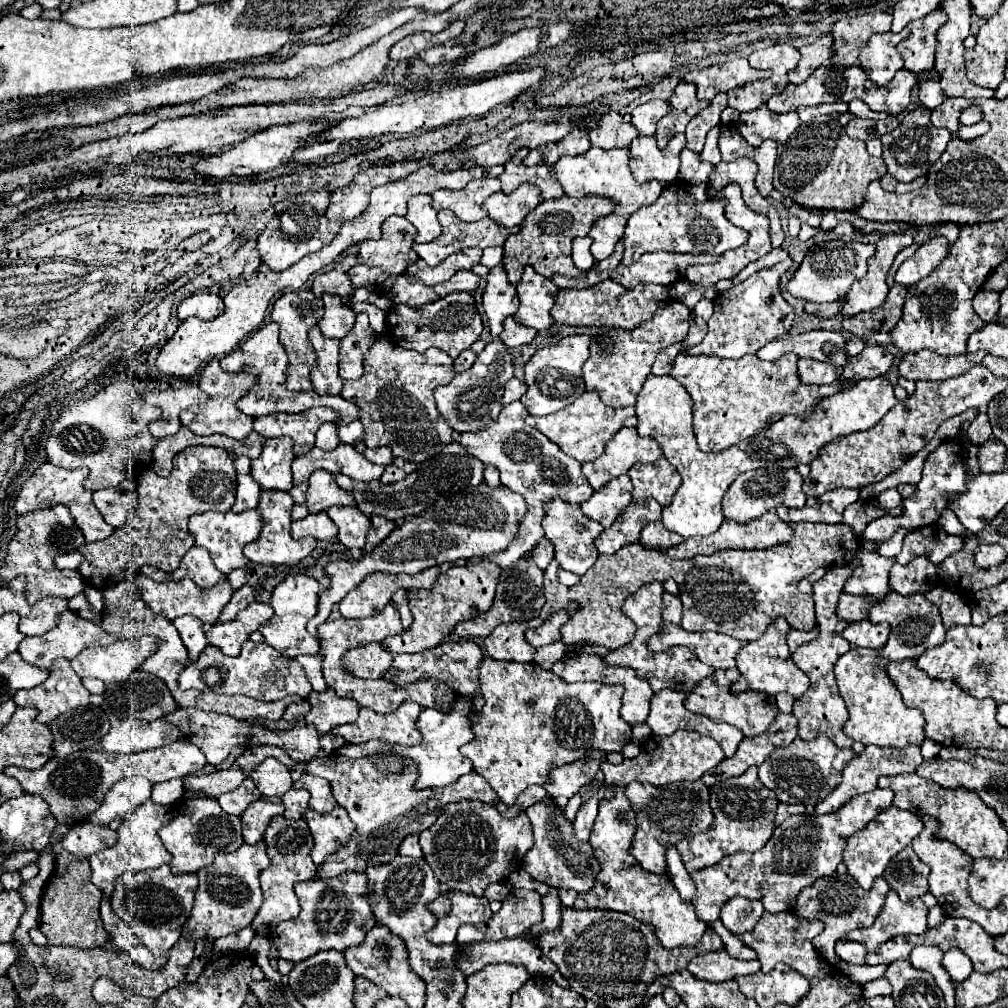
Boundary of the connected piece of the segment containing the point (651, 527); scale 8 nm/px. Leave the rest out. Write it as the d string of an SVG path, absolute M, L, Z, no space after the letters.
M660 522L646 524L642 528L642 538L640 538L644 548L650 548L650 550L668 550L670 546L676 546L682 540L684 540L682 536L676 536L674 532L668 532Z

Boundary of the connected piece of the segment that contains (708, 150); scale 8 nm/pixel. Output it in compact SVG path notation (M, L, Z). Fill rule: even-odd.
M714 126L708 136L706 136L706 144L702 150L702 160L708 160L712 164L718 164L720 158L720 150L718 150L718 136L720 136L720 126Z

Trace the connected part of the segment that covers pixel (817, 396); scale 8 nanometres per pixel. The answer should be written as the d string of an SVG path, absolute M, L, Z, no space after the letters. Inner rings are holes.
M784 354L778 360L762 362L756 356L738 360L714 356L676 356L672 376L690 392L694 400L694 428L702 452L720 452L732 444L746 440L770 426L774 418L792 414L802 420L812 416L818 402L826 396L850 390L856 380L840 380L826 386L806 386L798 378L798 358Z

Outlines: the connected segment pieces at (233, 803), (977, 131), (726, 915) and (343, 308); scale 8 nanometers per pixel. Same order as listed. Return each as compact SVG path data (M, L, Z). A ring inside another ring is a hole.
M244 780L242 786L238 786L236 790L220 796L218 802L220 802L220 806L222 806L222 810L224 810L226 814L236 814L236 816L240 816L240 814L246 810L246 806L248 806L250 802L254 802L254 800L260 800L260 796L262 796L262 794L256 790L256 786L252 784L252 780L248 780L248 782Z
M981 120L979 123L971 126L961 124L960 130L958 130L958 136L960 136L962 140L972 140L972 138L977 138L978 136L986 134L989 128L989 124L985 120Z
M732 898L732 900L728 900L728 904L724 904L720 920L724 922L724 926L730 932L734 932L736 936L742 936L744 932L750 932L756 926L762 912L764 912L764 908L756 900Z
M324 294L322 300L324 300L324 318L318 322L318 326L326 338L342 340L352 330L356 312L348 304L344 304L342 298L336 294Z

